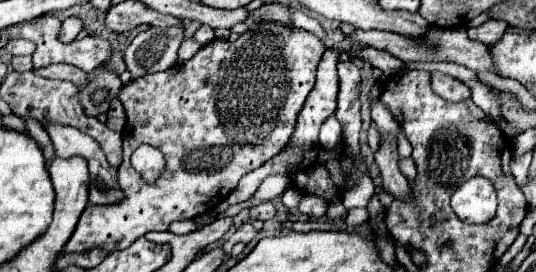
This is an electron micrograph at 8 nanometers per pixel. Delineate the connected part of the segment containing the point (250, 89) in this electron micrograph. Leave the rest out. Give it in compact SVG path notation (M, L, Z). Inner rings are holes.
M258 24L254 32L240 34L240 38L234 42L214 38L186 64L176 64L168 72L142 76L122 86L118 98L124 106L128 126L123 131L122 164L118 168L118 182L124 198L116 204L106 206L88 204L76 224L74 234L62 248L62 254L86 252L92 248L104 252L122 250L150 230L166 230L174 220L192 220L198 214L214 210L214 206L236 188L238 180L244 174L256 170L262 162L284 150L292 136L296 116L314 87L318 60L322 58L324 50L324 44L314 34L302 28ZM140 144L156 146L166 156L166 170L156 184L146 184L130 166L130 156Z

